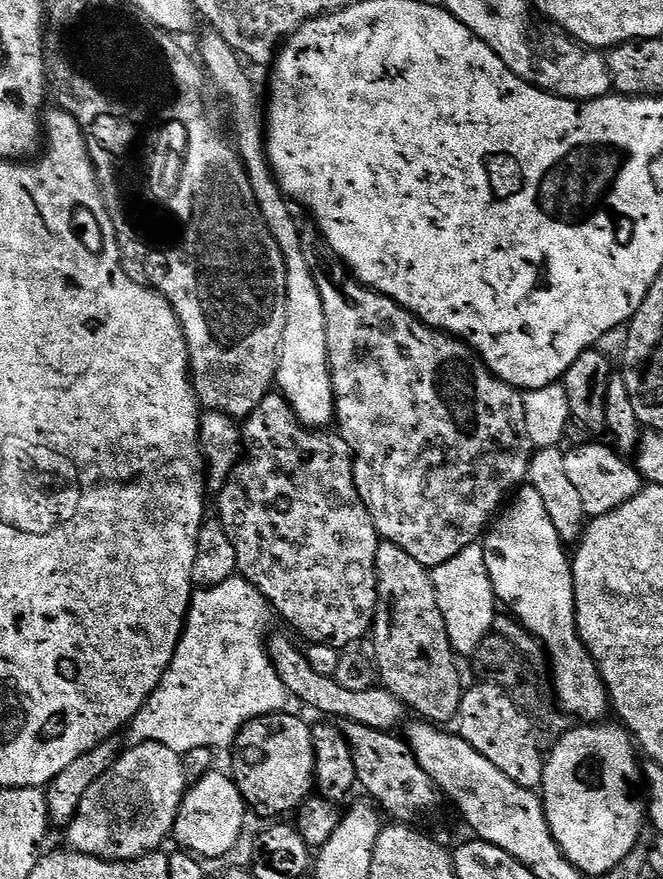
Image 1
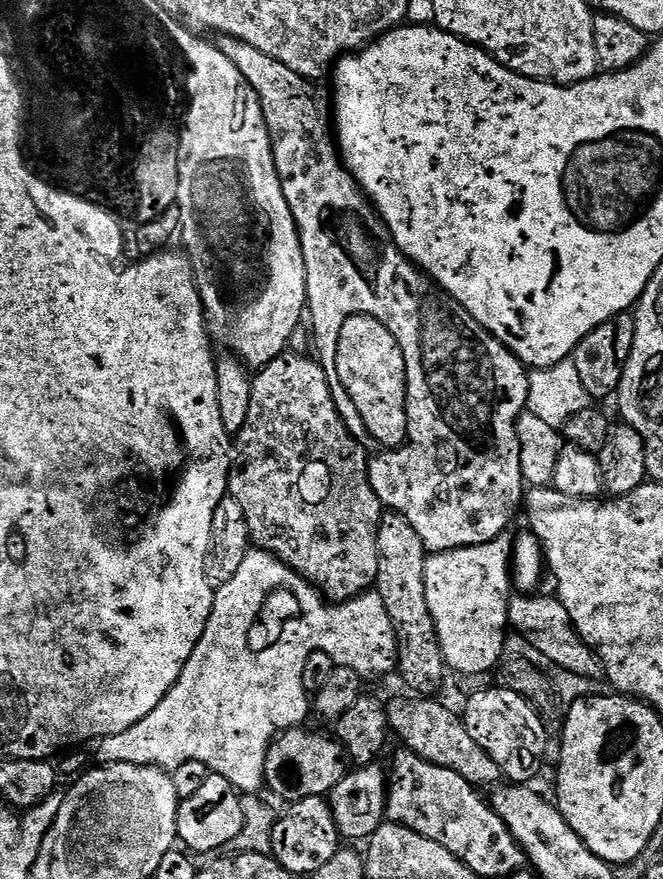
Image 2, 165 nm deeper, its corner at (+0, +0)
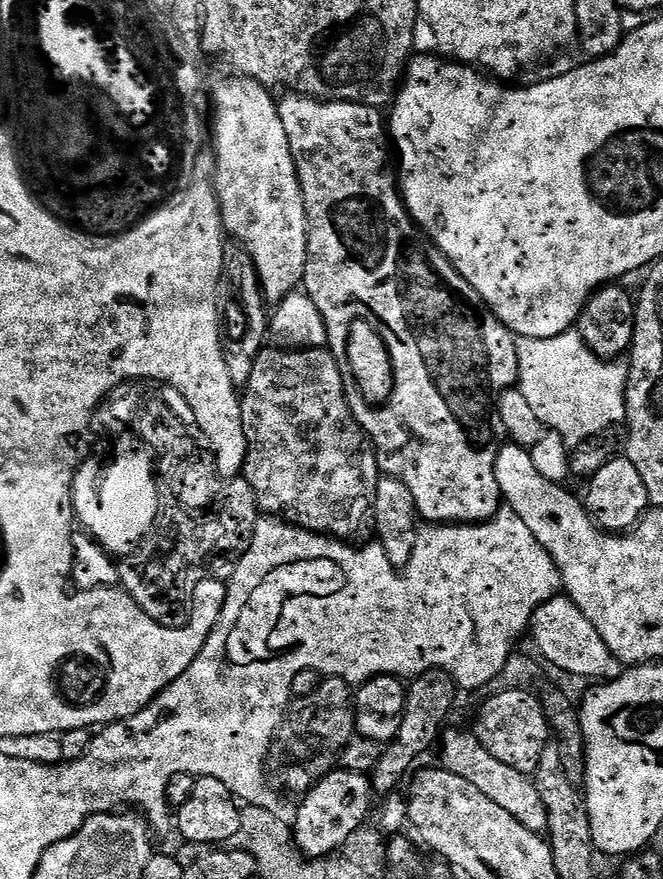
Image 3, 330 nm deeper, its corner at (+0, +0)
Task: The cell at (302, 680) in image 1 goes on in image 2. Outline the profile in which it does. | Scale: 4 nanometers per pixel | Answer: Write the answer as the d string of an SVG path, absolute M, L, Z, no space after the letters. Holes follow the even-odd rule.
M412 698L416 700L387 701L388 726L393 737L401 740L407 751L426 758L426 762L434 762L438 766L446 766L446 770L454 770L466 778L466 782L477 786L501 783L502 773L498 762L470 738L463 719L456 716L444 704L439 704L436 698Z

